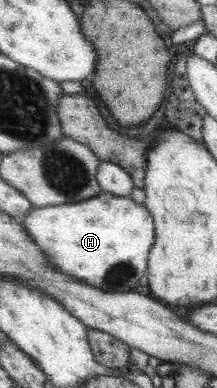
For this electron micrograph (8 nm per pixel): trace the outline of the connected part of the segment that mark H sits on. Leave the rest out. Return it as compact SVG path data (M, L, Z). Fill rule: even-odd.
M101 192L76 204L34 207L22 223L56 270L104 292L139 290L140 280L149 272L155 222L147 206L138 205L130 195Z

